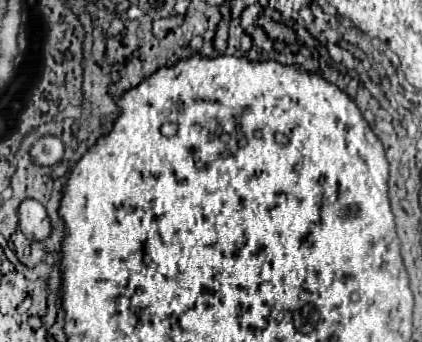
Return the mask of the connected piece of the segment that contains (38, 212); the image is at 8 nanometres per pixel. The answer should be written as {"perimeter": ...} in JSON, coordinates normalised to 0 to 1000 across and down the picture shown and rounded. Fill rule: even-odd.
{"perimeter":[[[59,585],[45,602],[45,667],[69,702],[102,708],[121,684],[121,643],[88,585]]]}

